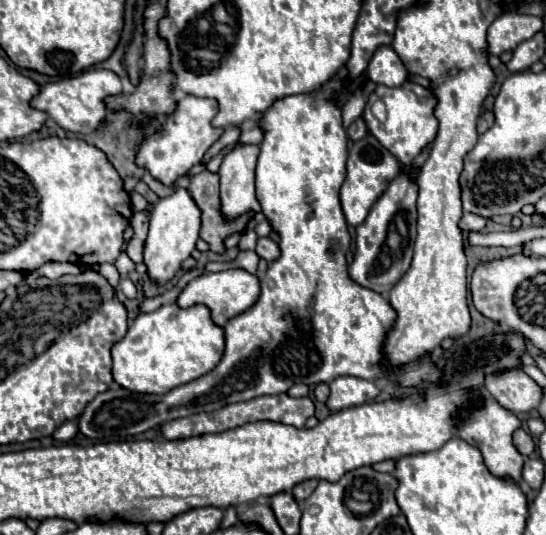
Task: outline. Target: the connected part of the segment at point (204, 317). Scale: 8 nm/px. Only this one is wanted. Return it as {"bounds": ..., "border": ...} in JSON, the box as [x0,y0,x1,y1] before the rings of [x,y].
{"bounds":[112,304,224,394],"border":[[[166,304],[150,314],[140,314],[128,328],[126,336],[112,346],[112,376],[118,386],[128,388],[136,394],[164,394],[176,386],[192,382],[204,374],[208,374],[222,358],[224,352],[224,330],[216,326],[210,318],[210,310],[202,304],[192,308],[178,308],[176,304]]]}

